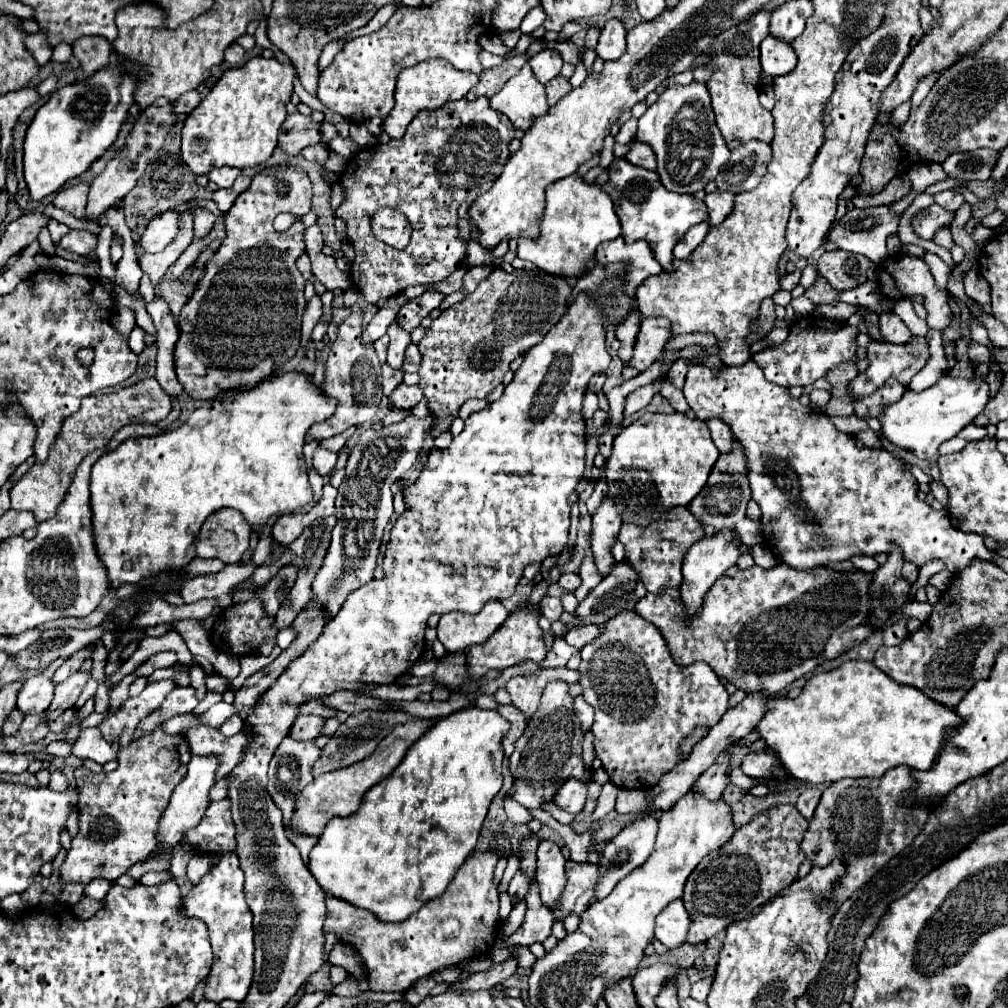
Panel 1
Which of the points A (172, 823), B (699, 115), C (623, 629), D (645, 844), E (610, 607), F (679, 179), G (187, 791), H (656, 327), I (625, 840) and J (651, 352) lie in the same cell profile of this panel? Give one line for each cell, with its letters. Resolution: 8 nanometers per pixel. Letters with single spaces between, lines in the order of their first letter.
A G
B F
C
D I
E
H J

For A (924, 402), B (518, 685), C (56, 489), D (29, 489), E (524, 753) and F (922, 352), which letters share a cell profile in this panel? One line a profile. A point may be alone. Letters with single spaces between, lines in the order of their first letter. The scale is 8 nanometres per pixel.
A
B
C D
E
F

